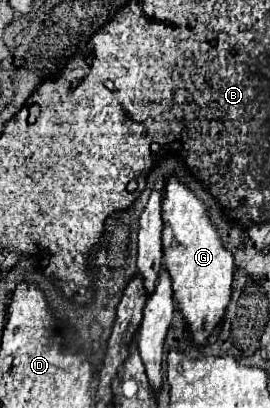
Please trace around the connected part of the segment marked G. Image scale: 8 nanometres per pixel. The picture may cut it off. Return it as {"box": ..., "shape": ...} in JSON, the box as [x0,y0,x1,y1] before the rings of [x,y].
{"box":[163,177,233,343],"shape":[[[171,177],[163,197],[163,267],[171,277],[173,299],[195,343],[203,343],[223,319],[231,299],[233,255],[221,245],[205,205],[179,179]]]}

